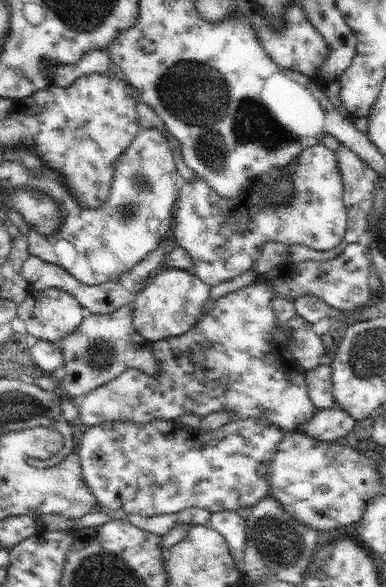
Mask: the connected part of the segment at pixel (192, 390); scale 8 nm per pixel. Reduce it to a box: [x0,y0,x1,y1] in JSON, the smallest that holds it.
[77,277,318,434]

